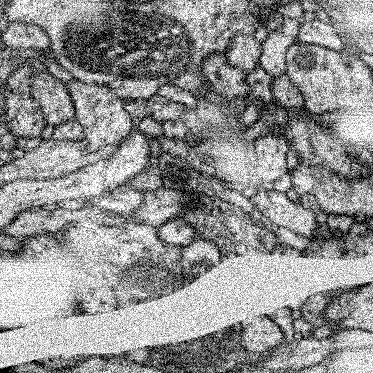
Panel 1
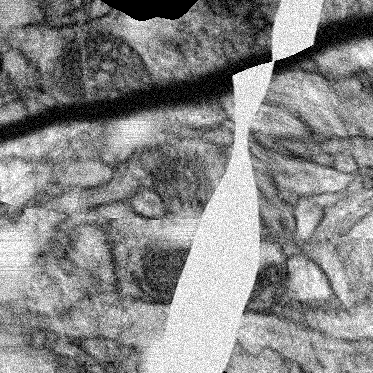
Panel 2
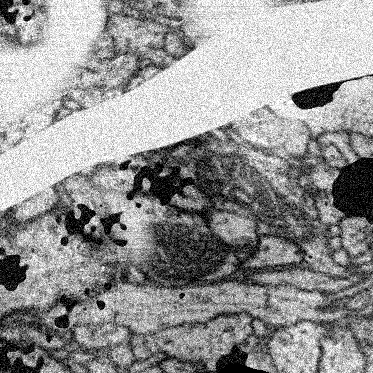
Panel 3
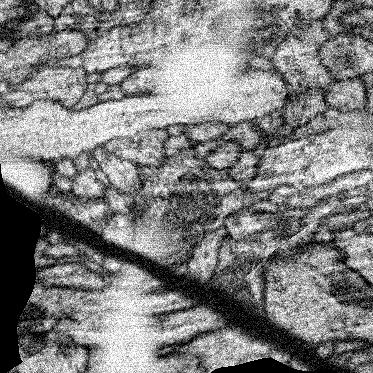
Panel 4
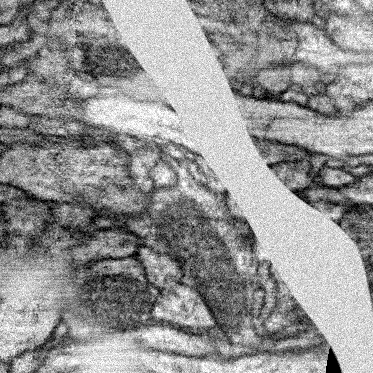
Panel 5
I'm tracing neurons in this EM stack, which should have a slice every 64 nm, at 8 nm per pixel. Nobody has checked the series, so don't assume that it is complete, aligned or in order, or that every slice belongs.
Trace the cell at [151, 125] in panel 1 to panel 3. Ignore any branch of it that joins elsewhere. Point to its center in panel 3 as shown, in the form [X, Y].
[174, 44]

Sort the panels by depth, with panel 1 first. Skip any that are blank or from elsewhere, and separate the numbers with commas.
1, 2, 3, 4, 5

